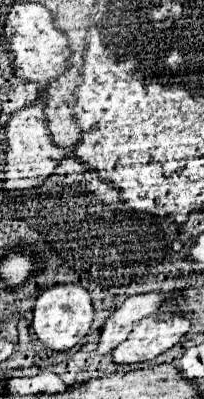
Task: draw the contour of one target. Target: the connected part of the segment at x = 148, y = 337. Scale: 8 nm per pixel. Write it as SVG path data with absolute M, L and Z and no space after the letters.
M152 313L134 323L128 339L112 351L112 359L114 363L150 361L180 343L188 329L188 319L176 313Z

